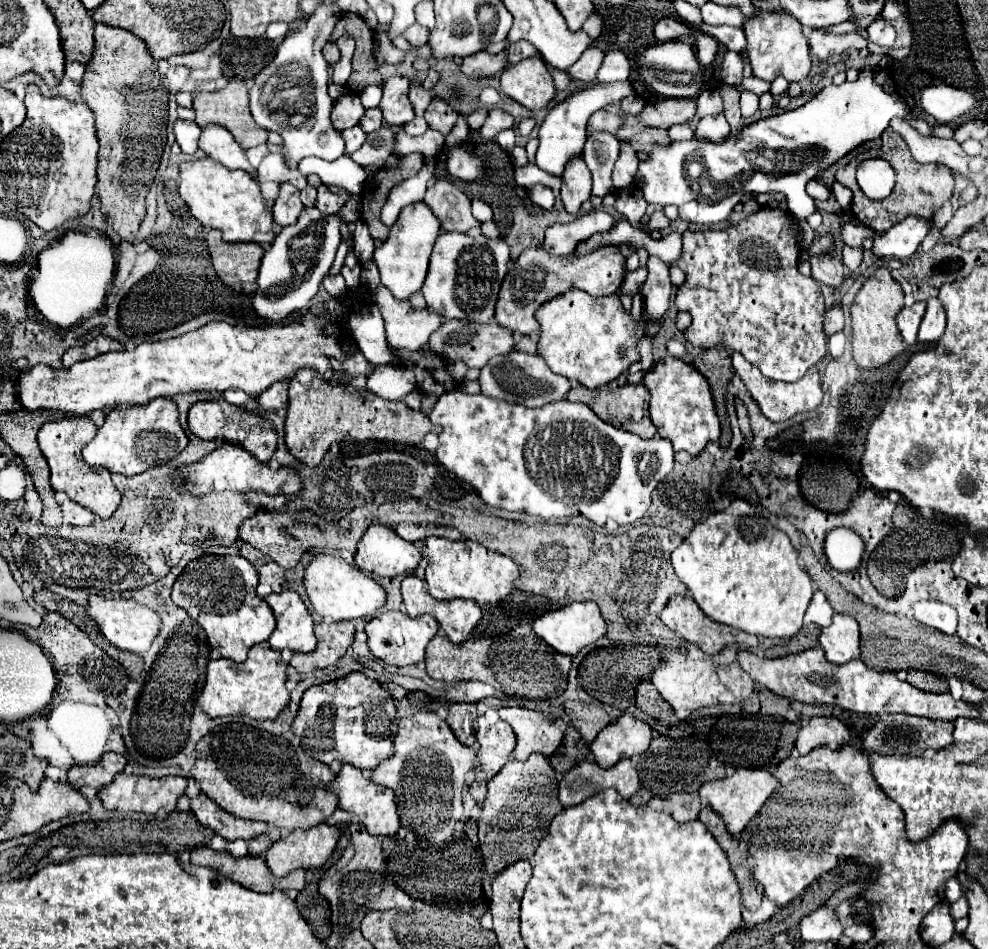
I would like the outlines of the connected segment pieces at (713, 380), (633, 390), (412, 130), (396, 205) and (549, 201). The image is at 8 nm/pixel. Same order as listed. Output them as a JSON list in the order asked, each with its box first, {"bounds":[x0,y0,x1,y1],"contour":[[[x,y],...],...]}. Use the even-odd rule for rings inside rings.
[{"bounds":[692,348,736,448],"contour":[[[710,348],[710,350],[704,350],[704,354],[698,356],[692,364],[696,366],[696,370],[700,374],[706,376],[706,380],[708,380],[708,384],[712,388],[716,412],[718,412],[720,422],[722,422],[720,446],[726,448],[730,444],[730,440],[732,440],[732,430],[730,430],[730,420],[728,420],[728,414],[726,414],[724,396],[728,392],[728,384],[736,376],[736,372],[732,368],[730,354],[724,348]]]},{"bounds":[566,384,656,438],"contour":[[[624,384],[614,390],[588,390],[584,386],[574,386],[568,392],[566,400],[582,402],[582,404],[590,406],[596,412],[596,416],[602,418],[604,422],[608,422],[616,428],[640,434],[642,438],[652,438],[656,434],[656,426],[652,424],[650,414],[648,414],[648,390],[644,384]]]},{"bounds":[404,118,428,136],"contour":[[[414,118],[410,120],[408,124],[404,124],[404,132],[410,134],[410,136],[418,136],[418,134],[424,134],[428,130],[428,124],[424,118]]]},{"bounds":[382,158,434,226],"contour":[[[428,158],[422,166],[422,170],[414,176],[404,180],[404,184],[398,184],[390,190],[390,196],[382,208],[382,222],[386,226],[392,226],[398,220],[398,214],[404,206],[412,204],[412,202],[420,202],[424,198],[426,192],[426,184],[428,180],[434,176],[434,158]]]},{"bounds":[529,184,554,210],"contour":[[[534,184],[529,190],[529,198],[536,206],[540,206],[542,210],[550,210],[554,206],[554,192],[552,188],[544,186],[544,184]]]}]

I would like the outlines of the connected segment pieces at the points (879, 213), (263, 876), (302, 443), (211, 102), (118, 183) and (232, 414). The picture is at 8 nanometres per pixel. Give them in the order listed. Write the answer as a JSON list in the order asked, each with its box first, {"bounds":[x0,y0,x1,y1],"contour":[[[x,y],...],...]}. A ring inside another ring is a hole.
[{"bounds":[836,128,954,232],"contour":[[[888,128],[882,136],[882,146],[880,150],[874,150],[870,154],[860,154],[856,156],[850,164],[846,164],[844,168],[840,168],[836,172],[836,180],[842,182],[844,186],[848,186],[852,192],[854,192],[854,198],[852,198],[852,212],[854,216],[858,218],[860,224],[872,228],[874,232],[884,232],[888,230],[890,226],[894,226],[896,222],[904,220],[906,216],[910,214],[920,214],[920,216],[932,216],[946,200],[950,200],[950,196],[954,191],[954,178],[952,170],[946,168],[944,164],[920,164],[912,158],[912,154],[908,152],[908,146],[906,142],[896,136],[896,132],[892,128]],[[868,158],[884,158],[890,162],[890,166],[894,168],[896,172],[896,186],[892,190],[892,194],[888,198],[884,198],[882,202],[874,202],[874,200],[868,200],[864,196],[864,192],[860,190],[858,182],[854,180],[854,170],[856,166],[862,162],[862,160],[868,160]]]},{"bounds":[190,846,304,892],"contour":[[[208,846],[194,848],[190,854],[194,866],[208,866],[224,874],[224,878],[238,882],[240,886],[254,892],[274,892],[274,890],[302,890],[304,888],[304,870],[296,870],[286,878],[276,878],[266,868],[264,858],[244,856],[234,858],[228,852],[216,852]]]},{"bounds":[286,368,442,466],"contour":[[[300,368],[296,376],[290,380],[290,406],[286,414],[286,446],[294,458],[304,462],[306,466],[318,466],[324,454],[330,450],[334,442],[344,440],[390,440],[390,442],[404,442],[404,444],[420,444],[428,432],[440,434],[442,428],[434,426],[426,414],[420,410],[408,408],[404,402],[388,402],[368,390],[354,390],[344,384],[328,384],[314,368]]]},{"bounds":[194,80,268,150],"contour":[[[230,80],[224,90],[202,92],[202,94],[194,96],[194,112],[196,112],[196,124],[198,126],[202,126],[202,128],[206,124],[224,126],[244,150],[258,146],[258,144],[264,144],[268,140],[268,132],[252,120],[252,114],[248,108],[248,84],[244,80]]]},{"bounds":[82,24,188,242],"contour":[[[96,24],[94,38],[96,38],[94,56],[92,56],[92,62],[86,66],[84,80],[82,80],[82,100],[94,112],[96,136],[100,142],[96,190],[98,190],[98,198],[102,202],[100,210],[106,216],[108,226],[112,226],[120,234],[122,240],[134,242],[134,238],[138,234],[138,226],[146,214],[144,200],[146,200],[146,194],[156,176],[168,132],[174,130],[174,122],[178,118],[176,92],[184,84],[188,70],[180,68],[180,66],[172,66],[172,78],[176,78],[176,82],[174,82],[174,86],[170,86],[168,78],[158,70],[158,64],[152,62],[152,56],[148,54],[146,44],[132,32],[112,28],[106,24]]]},{"bounds":[188,400,276,462],"contour":[[[210,400],[210,402],[196,402],[188,412],[188,428],[194,436],[202,440],[220,440],[242,446],[246,452],[250,452],[258,462],[268,462],[276,450],[276,430],[266,420],[240,410],[234,404],[228,404],[224,400]]]}]

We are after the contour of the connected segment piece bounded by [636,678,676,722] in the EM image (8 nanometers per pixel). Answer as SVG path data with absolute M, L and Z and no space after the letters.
M649 678L636 686L636 706L654 718L660 718L664 712L666 719L672 722L675 720L676 712L672 706L662 700L662 696L656 692L656 688L650 684Z

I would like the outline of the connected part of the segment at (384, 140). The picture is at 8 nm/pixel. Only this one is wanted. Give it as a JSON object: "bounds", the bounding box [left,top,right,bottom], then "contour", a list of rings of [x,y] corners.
{"bounds":[350,128,394,168],"contour":[[[380,128],[372,134],[366,136],[366,142],[360,150],[356,150],[350,158],[360,164],[362,168],[366,166],[382,166],[386,158],[392,154],[394,146],[394,132],[390,128]]]}

